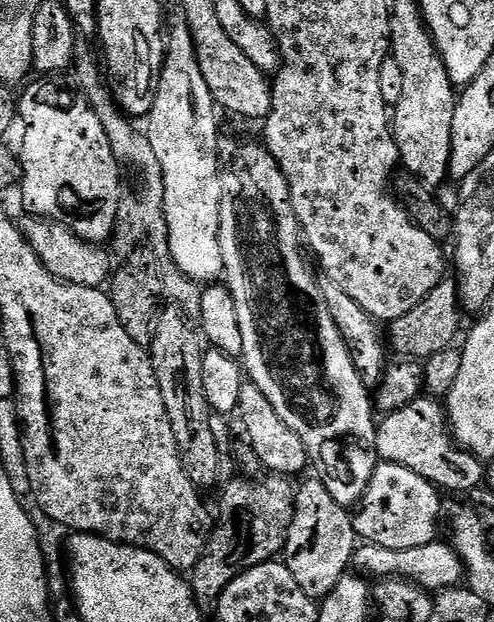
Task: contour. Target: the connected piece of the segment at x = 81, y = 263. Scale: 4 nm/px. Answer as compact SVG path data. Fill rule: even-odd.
M24 215L18 221L24 238L34 247L38 259L59 281L65 281L78 287L101 288L109 280L114 264L108 258L108 253L99 244L84 241L70 227L60 221L53 221L39 215Z

